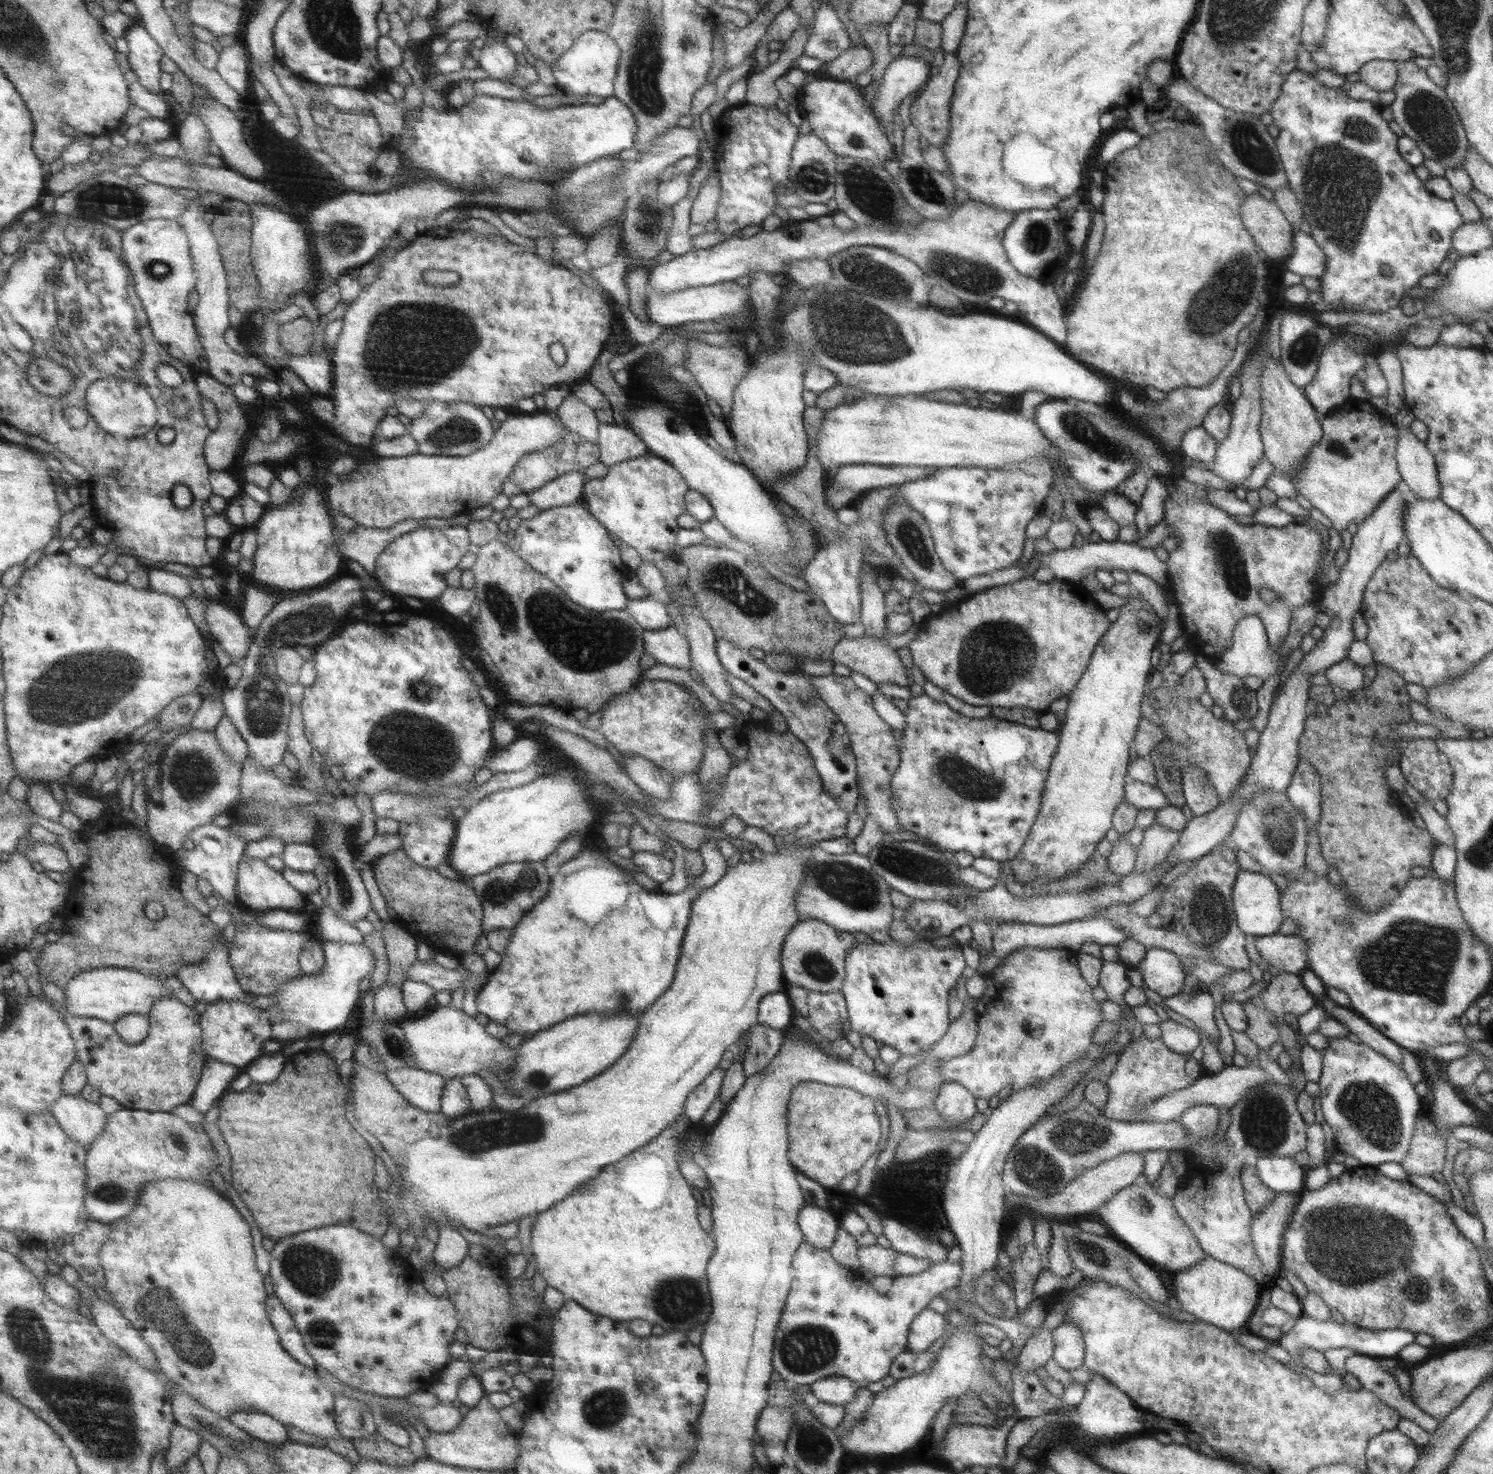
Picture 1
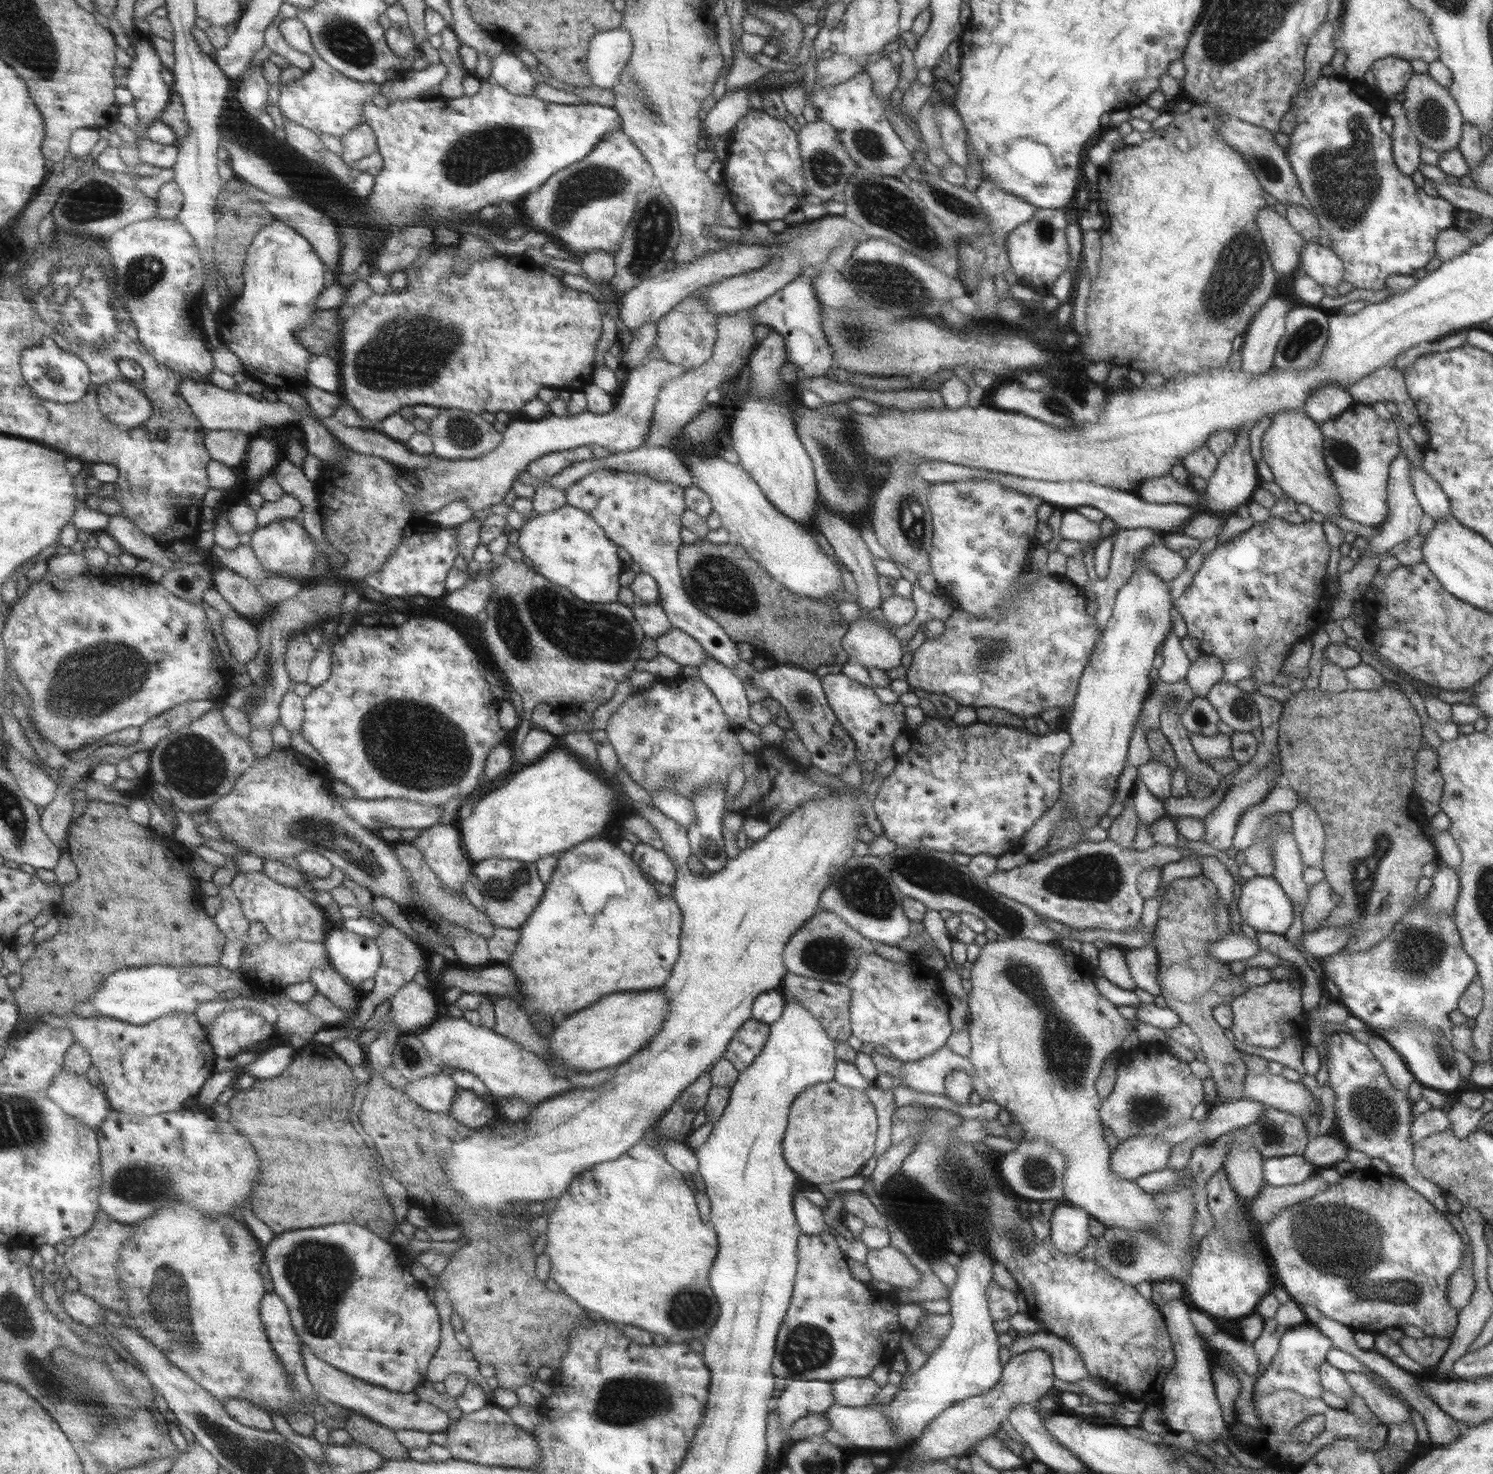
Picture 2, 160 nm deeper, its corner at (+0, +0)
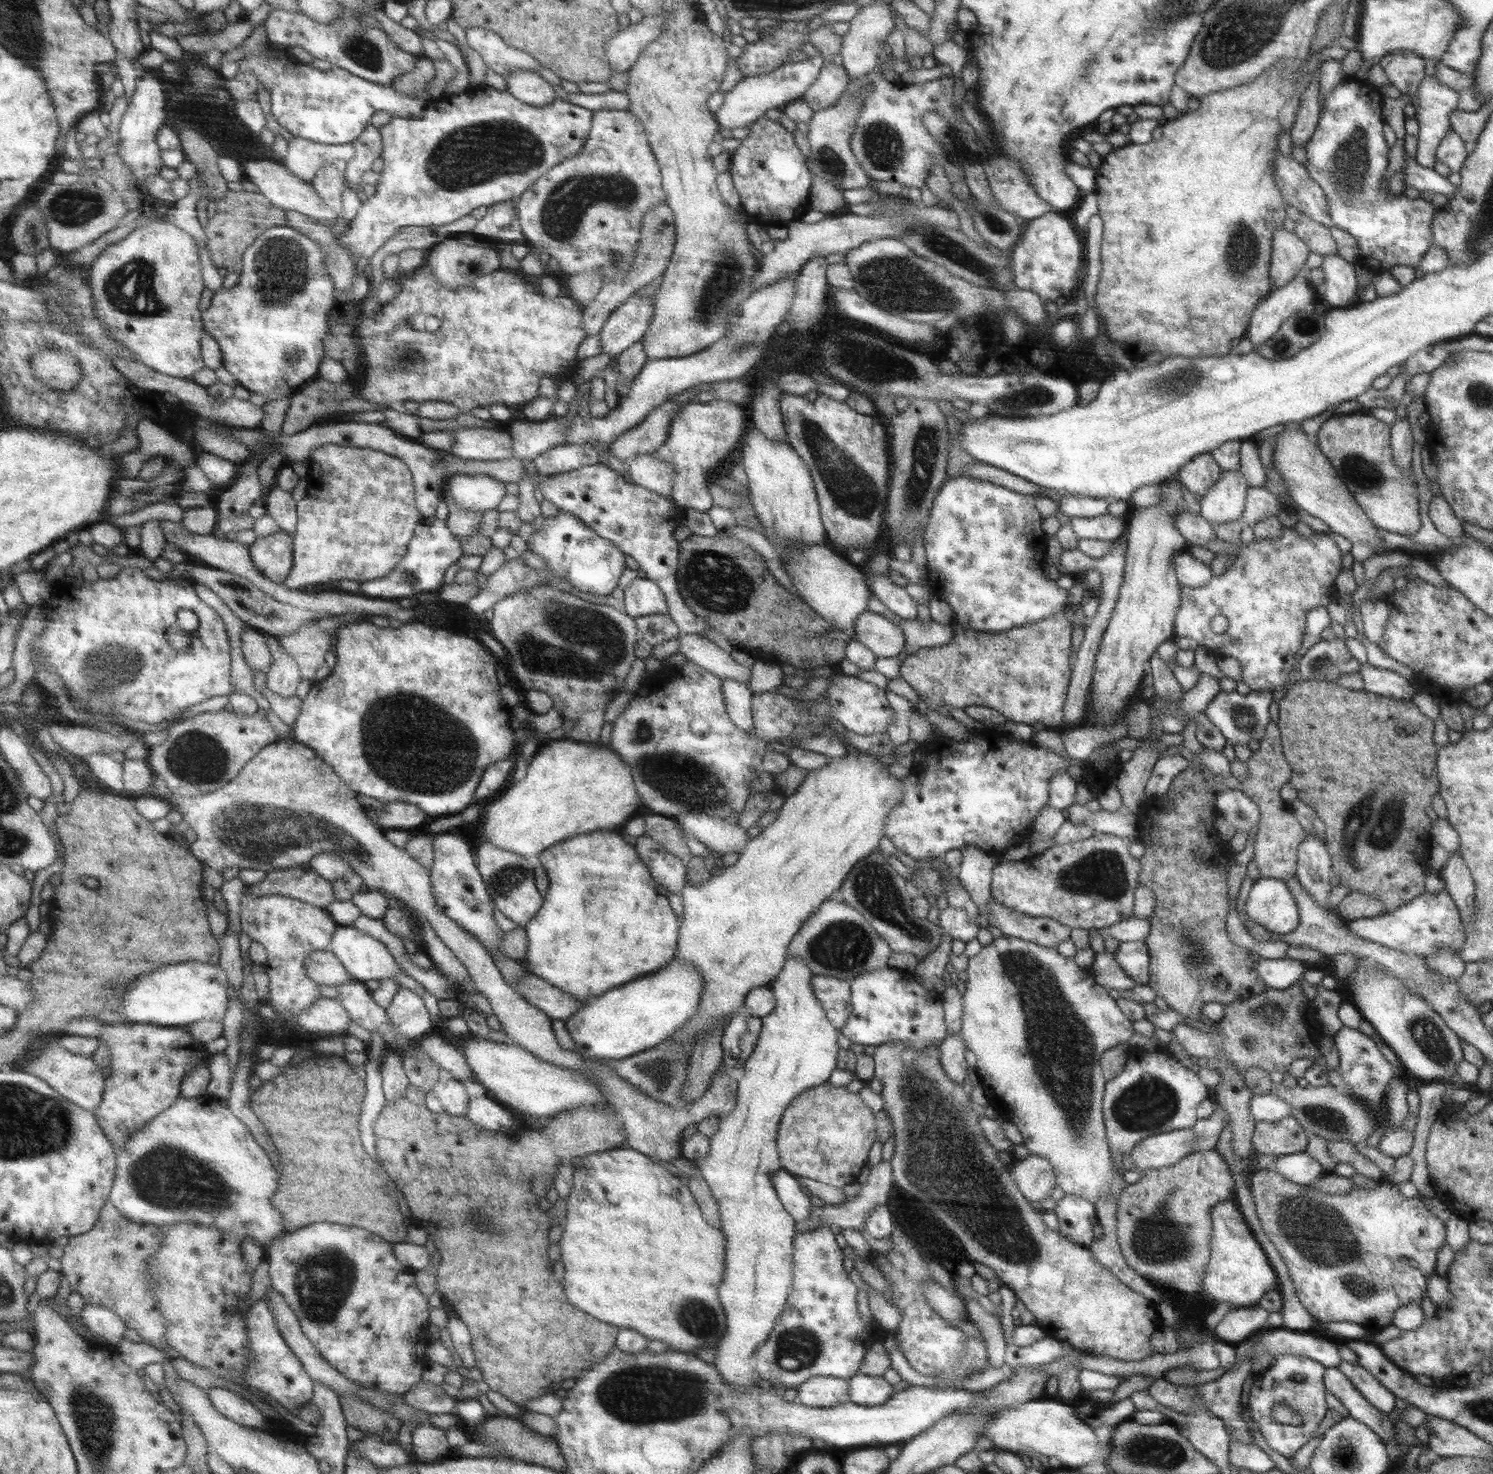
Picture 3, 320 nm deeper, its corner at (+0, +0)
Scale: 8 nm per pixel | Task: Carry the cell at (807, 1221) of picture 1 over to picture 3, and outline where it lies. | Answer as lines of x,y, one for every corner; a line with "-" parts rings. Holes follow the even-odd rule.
778,1169
771,1176
779,1201
782,1206
793,1216
796,1222
809,1218
810,1211
814,1208
816,1200
802,1192
800,1183
795,1175
784,1169

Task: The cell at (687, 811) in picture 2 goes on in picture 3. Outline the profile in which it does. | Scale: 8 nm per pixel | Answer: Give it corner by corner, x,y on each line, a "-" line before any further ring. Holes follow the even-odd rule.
702,812
679,814
674,819
681,824
687,836
696,838
709,850
722,855
742,852
750,840
748,829
744,829
739,823
731,823
726,819
708,816

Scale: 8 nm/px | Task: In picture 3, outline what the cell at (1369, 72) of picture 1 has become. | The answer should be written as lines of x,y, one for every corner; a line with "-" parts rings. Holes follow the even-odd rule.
1396,50
1381,58
1381,67
1387,74
1390,84
1402,94
1417,94
1418,87
1426,75
1426,62
1410,50

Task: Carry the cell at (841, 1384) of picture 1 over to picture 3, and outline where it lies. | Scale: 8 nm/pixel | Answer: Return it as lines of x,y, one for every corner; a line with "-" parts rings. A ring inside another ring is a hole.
858,1374
848,1380
850,1402
860,1406
880,1406
895,1392
883,1377

